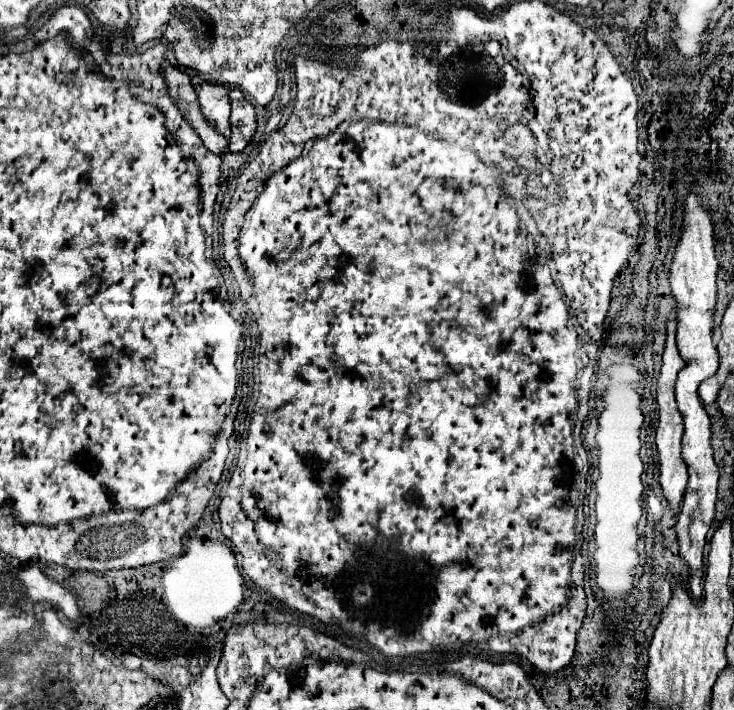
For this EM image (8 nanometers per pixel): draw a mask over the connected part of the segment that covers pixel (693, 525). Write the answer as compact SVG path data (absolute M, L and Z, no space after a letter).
M688 194L686 198L686 218L684 218L684 232L682 240L676 248L672 270L670 270L670 290L676 298L678 310L678 332L676 342L682 358L686 360L686 368L680 370L678 382L676 382L676 402L680 408L680 414L684 418L684 438L682 438L682 456L688 464L688 488L682 500L680 518L676 524L676 534L680 540L680 556L686 560L686 566L690 568L692 576L688 578L688 584L692 588L692 596L700 596L702 592L702 550L706 544L706 534L710 530L710 524L714 520L714 504L718 494L718 466L712 458L712 446L710 446L710 418L698 400L698 386L702 380L710 378L718 370L718 352L712 342L712 314L716 306L716 270L718 260L714 256L714 228L710 222L710 216L700 206L698 194Z

